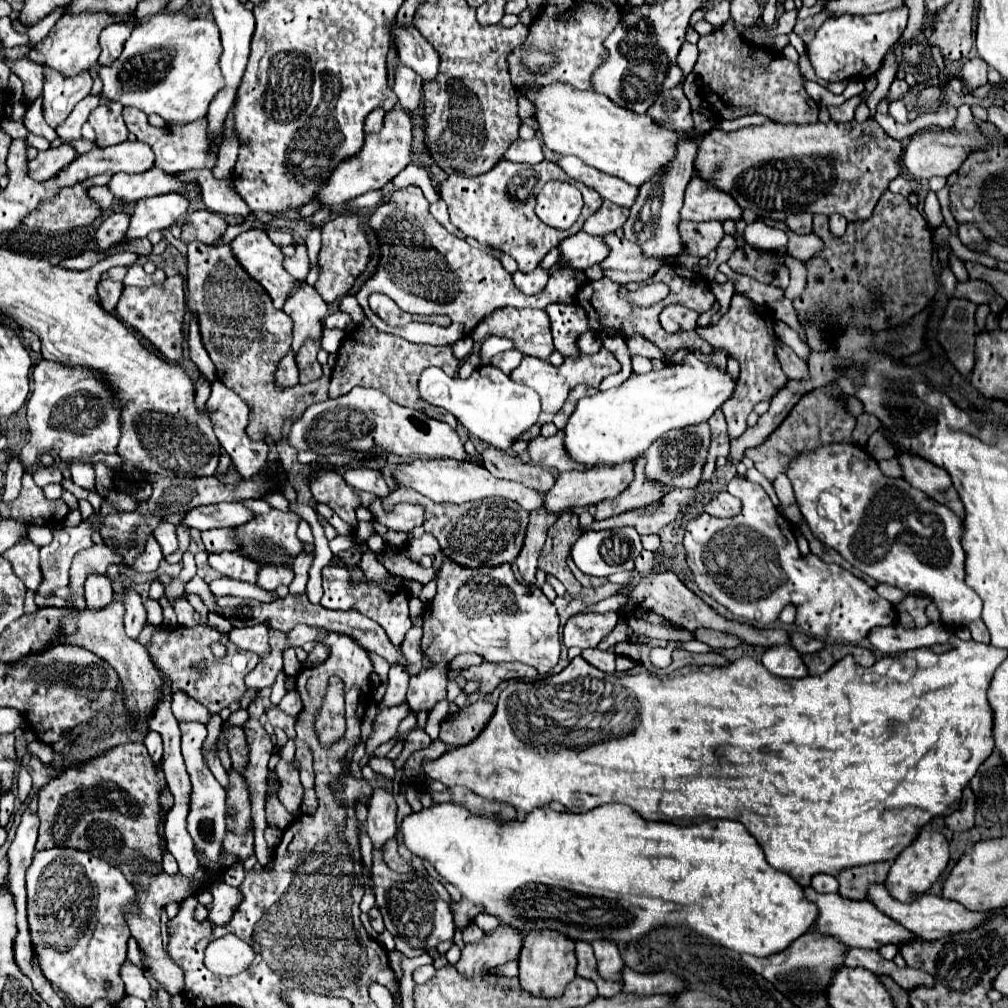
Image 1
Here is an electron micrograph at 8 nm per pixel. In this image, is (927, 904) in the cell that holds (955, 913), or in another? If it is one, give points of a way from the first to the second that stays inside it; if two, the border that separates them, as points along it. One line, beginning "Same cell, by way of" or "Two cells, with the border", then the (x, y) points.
Same cell, by way of (940, 908)

